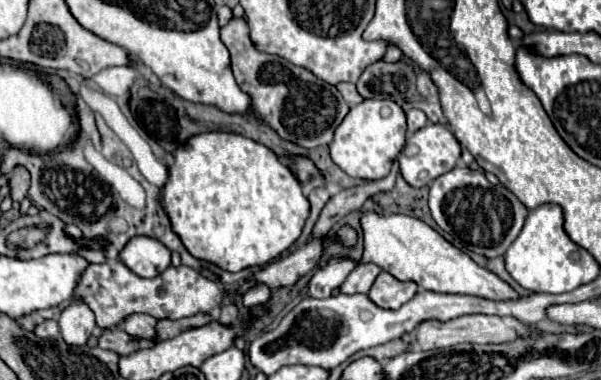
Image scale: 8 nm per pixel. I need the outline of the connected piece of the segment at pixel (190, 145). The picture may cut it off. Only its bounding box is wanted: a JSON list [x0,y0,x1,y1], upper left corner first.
[161,131,309,271]

